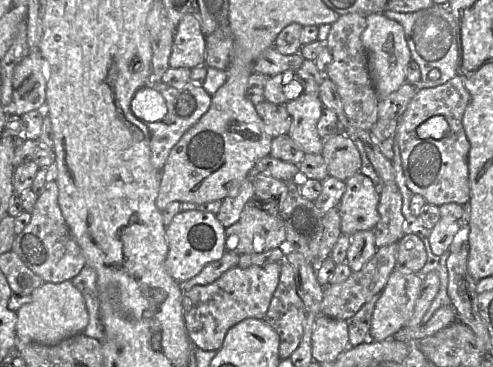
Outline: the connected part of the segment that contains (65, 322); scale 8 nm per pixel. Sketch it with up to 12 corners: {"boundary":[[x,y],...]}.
{"boundary":[[70,280],[43,283],[16,311],[16,337],[54,346],[89,313]]}

